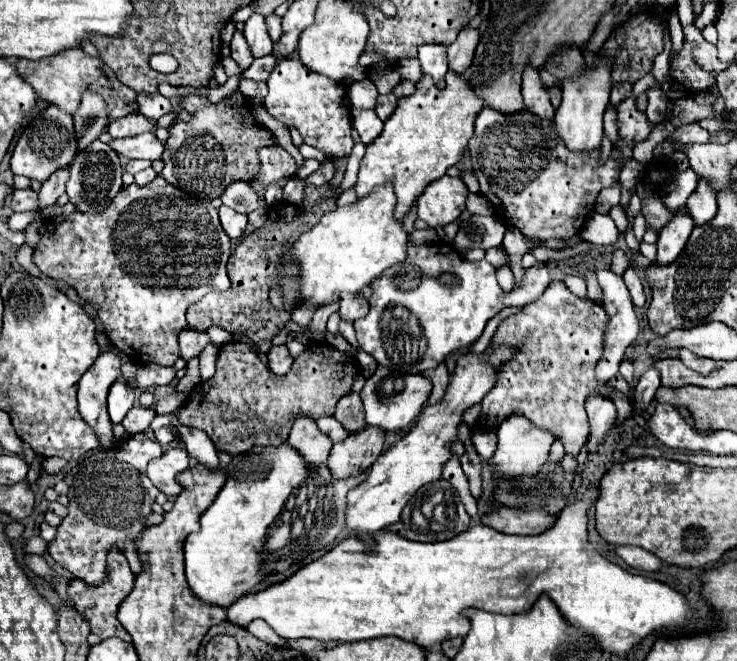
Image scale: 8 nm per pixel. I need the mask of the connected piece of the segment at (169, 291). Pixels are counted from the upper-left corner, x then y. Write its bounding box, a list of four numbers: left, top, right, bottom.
[33,176,231,366]

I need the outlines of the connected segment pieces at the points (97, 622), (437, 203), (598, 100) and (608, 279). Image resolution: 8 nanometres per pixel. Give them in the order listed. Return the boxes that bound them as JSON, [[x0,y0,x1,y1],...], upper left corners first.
[[67,548,135,642],[417,176,467,228],[555,54,611,152],[597,268,639,380]]

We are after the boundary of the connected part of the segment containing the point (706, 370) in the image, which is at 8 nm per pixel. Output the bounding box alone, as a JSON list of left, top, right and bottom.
[679,348,715,374]

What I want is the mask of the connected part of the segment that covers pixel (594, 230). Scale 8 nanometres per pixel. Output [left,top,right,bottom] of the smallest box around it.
[579,212,619,246]

